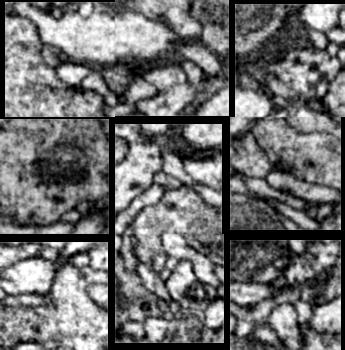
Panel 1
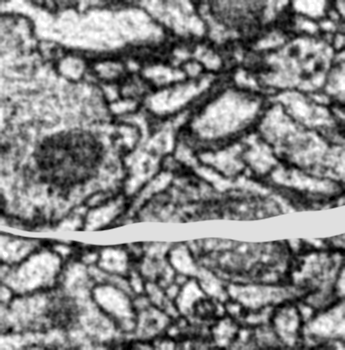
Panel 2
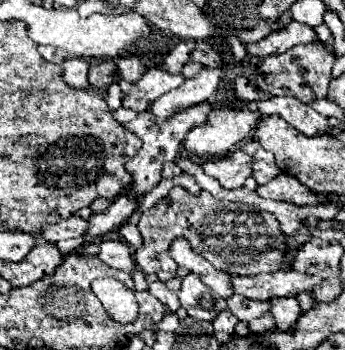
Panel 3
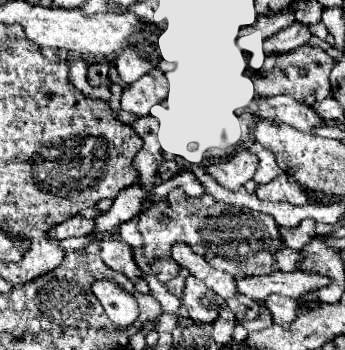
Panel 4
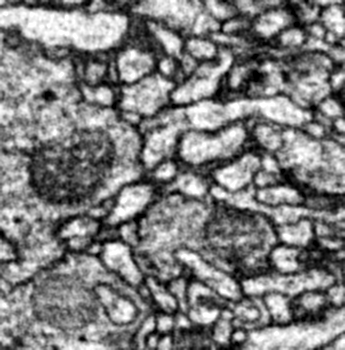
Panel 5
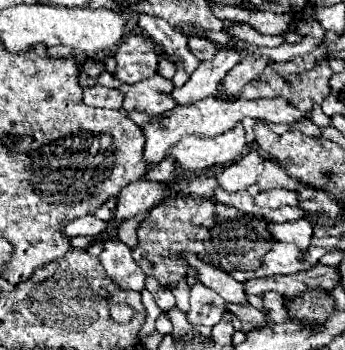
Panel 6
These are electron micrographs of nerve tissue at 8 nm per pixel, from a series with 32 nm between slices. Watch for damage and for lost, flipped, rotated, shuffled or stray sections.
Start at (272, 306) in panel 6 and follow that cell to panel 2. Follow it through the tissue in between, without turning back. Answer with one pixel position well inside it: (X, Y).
(286, 320)

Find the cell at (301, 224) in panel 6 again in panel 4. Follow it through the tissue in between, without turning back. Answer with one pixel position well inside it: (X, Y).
(296, 239)

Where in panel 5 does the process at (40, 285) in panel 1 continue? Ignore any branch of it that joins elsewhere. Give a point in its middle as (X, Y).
(43, 156)

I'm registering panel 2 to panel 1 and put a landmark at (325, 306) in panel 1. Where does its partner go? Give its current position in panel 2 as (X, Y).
(329, 309)

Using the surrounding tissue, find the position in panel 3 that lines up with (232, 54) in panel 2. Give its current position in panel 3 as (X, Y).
(232, 56)

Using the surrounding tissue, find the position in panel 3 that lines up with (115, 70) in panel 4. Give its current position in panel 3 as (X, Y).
(115, 70)

